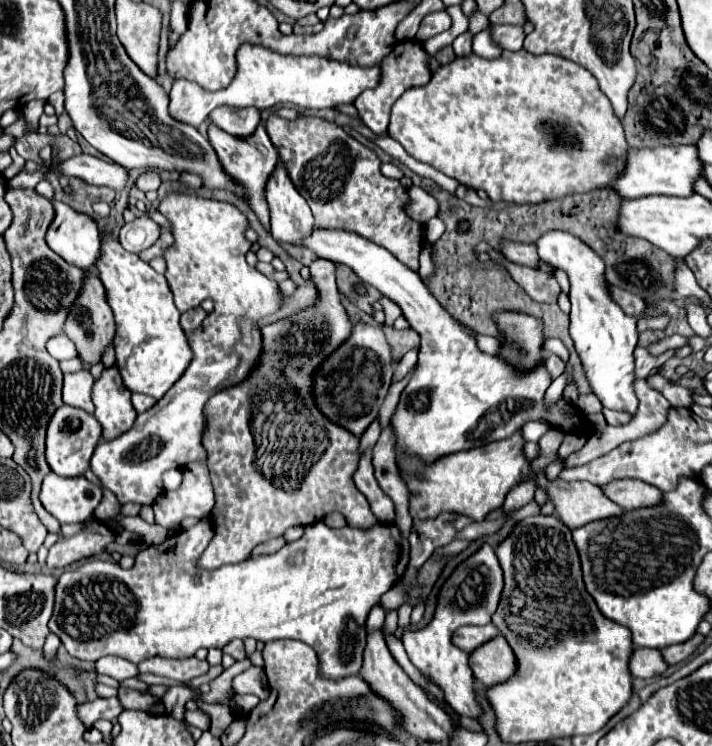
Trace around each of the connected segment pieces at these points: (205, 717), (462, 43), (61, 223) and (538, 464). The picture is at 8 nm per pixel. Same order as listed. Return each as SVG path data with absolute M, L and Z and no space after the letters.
M195 710L195 712L185 712L185 720L187 720L187 724L189 726L195 726L195 728L199 728L199 730L207 730L209 728L209 722L211 722L211 716L207 714L207 712L203 712L203 710Z
M469 32L461 34L461 36L453 42L453 50L455 50L457 56L465 56L465 54L469 54L469 52L471 52L471 34L469 34Z
M53 200L53 208L55 218L45 234L47 246L69 264L79 268L95 266L101 246L95 220L57 200Z
M553 429L545 433L545 436L539 440L541 456L531 462L531 466L535 466L535 472L545 470L553 460L557 460L557 448L559 448L563 439L564 433L558 429Z

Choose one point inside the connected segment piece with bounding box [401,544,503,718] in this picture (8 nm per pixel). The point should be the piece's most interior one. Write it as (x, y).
(470, 596)

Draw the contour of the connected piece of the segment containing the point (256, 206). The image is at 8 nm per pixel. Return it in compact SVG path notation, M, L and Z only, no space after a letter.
M259 124L257 130L251 135L251 138L237 138L231 136L227 132L223 132L217 126L209 126L209 142L215 148L219 162L223 166L223 170L227 172L227 176L231 176L231 180L235 184L239 184L245 192L245 200L251 206L251 210L257 214L257 218L261 220L261 224L265 229L270 231L270 212L265 200L265 184L269 180L269 176L275 172L277 166L277 150L271 144L271 140L266 132L265 125Z

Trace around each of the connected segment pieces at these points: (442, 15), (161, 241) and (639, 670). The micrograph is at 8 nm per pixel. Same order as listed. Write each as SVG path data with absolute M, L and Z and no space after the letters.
M431 12L431 14L427 14L420 23L416 39L419 42L425 42L431 36L451 28L451 16L449 18L447 16L449 16L447 12Z
M161 226L159 239L150 248L147 248L147 250L139 252L139 258L145 260L145 262L149 262L149 260L155 258L155 256L163 256L163 252L166 252L171 244L173 244L173 236L171 232Z
M633 648L629 670L631 670L633 678L653 678L653 676L663 674L667 670L667 664L659 650Z

